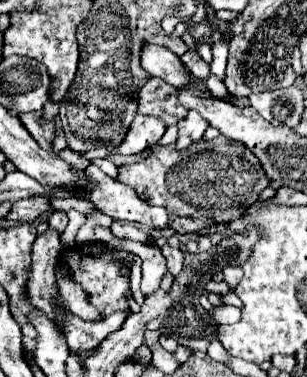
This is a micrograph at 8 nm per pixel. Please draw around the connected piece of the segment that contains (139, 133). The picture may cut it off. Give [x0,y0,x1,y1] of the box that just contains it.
[112,114,166,154]

